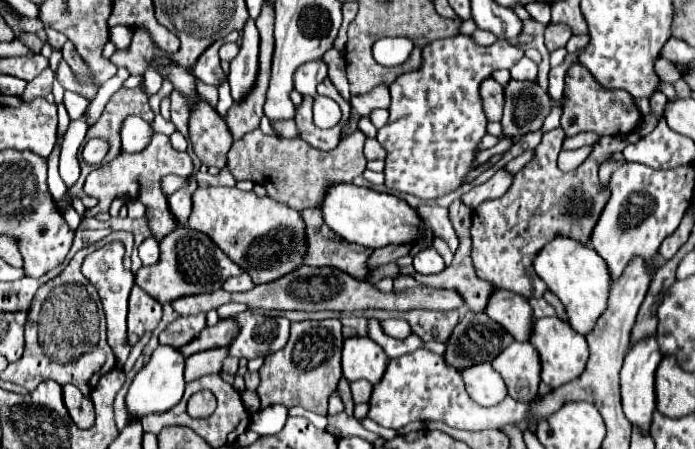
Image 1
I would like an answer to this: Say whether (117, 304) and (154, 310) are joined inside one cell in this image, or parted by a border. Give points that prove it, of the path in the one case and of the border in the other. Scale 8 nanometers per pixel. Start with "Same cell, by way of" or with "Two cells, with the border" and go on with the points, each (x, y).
Two cells, with the border (131, 347), (129, 346), (127, 340), (127, 316), (128, 299), (134, 285)

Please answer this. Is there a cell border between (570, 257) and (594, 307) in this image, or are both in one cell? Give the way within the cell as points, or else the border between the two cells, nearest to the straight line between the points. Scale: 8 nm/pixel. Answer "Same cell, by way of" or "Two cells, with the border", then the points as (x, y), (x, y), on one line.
Same cell, by way of (581, 282)

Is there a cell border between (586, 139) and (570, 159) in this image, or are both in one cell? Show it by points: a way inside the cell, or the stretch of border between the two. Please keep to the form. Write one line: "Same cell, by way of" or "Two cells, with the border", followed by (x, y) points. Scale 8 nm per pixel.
Two cells, with the border (562, 149), (576, 150), (577, 148), (582, 148), (583, 146), (592, 146)

